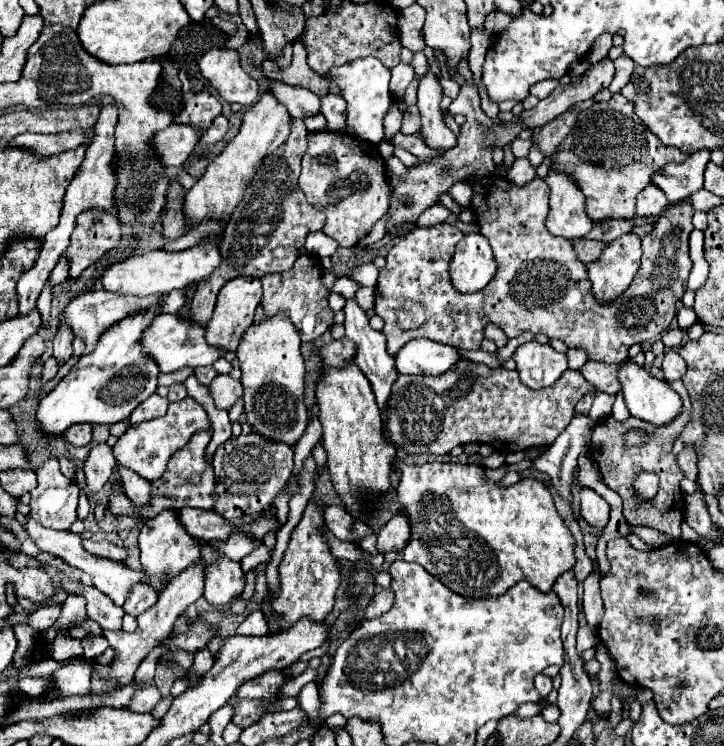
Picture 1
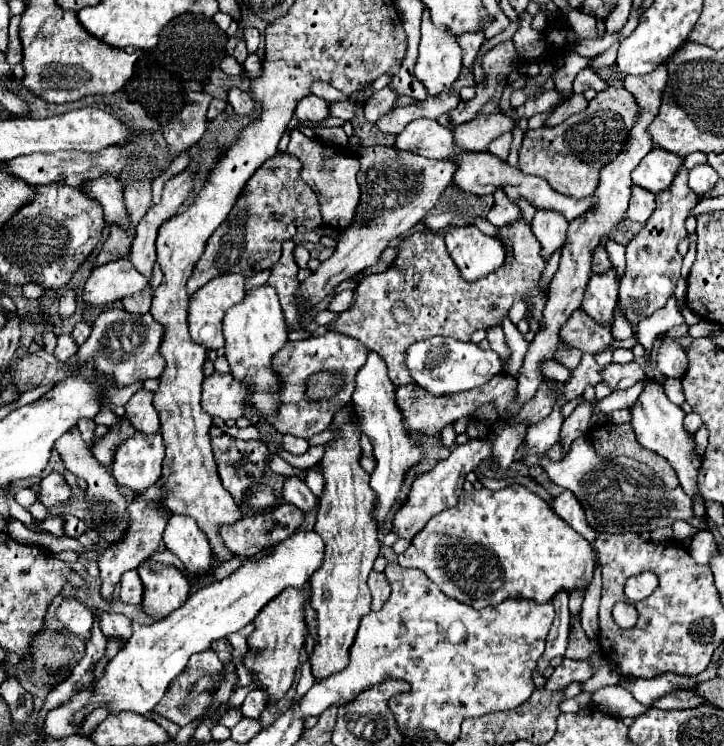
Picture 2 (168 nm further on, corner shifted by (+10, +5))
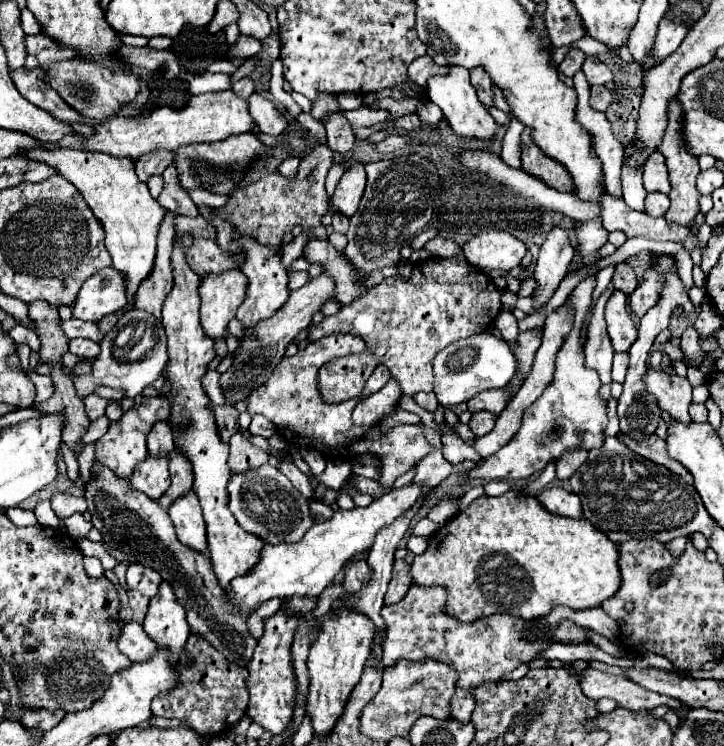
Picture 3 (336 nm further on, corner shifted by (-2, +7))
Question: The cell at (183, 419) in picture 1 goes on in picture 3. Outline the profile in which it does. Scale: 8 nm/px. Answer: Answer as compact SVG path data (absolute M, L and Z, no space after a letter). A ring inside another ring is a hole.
M156 455L156 457L146 457L140 461L128 479L130 485L136 491L146 493L150 499L160 499L162 493L170 487L170 473L168 473L168 463L170 455Z

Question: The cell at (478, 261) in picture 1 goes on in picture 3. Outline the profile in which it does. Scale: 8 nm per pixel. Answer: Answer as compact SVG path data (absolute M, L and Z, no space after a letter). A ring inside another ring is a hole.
M498 229L474 235L462 249L466 259L480 271L510 271L512 267L520 265L522 257L526 255L526 245L520 239L516 239L508 231Z

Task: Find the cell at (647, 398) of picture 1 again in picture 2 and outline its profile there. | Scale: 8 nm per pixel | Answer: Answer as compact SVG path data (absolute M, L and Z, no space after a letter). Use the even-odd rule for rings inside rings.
M652 381L644 387L642 395L638 397L636 405L630 409L632 413L632 427L636 431L636 437L638 437L638 443L644 447L644 449L650 449L650 451L656 451L658 455L662 455L676 471L678 479L680 479L680 487L684 489L684 493L688 497L700 497L700 491L698 491L698 471L700 471L700 463L704 461L704 455L696 455L696 441L694 441L694 435L690 435L686 429L684 429L684 411L670 403L670 399L666 397L664 389L660 383Z

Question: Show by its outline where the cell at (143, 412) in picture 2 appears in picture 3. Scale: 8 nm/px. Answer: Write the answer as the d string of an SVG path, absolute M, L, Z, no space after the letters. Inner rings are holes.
M158 421L148 435L148 453L164 455L164 453L172 451L172 445L174 445L172 427L168 425L168 421Z

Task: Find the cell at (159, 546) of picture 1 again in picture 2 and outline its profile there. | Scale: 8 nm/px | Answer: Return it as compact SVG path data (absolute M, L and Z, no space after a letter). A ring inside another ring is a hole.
M144 561L138 567L138 573L144 583L142 609L154 621L164 619L164 615L170 615L172 611L176 611L176 607L182 607L184 599L188 599L188 579L176 567L162 563L150 565L148 561Z

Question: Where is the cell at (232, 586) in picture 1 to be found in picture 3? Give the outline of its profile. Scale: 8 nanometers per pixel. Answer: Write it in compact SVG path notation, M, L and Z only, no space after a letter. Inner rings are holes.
M190 491L188 495L180 497L168 509L168 515L176 527L178 541L198 553L208 553L206 541L206 521L198 503L198 497Z

